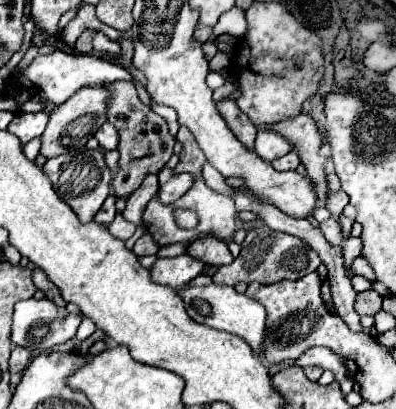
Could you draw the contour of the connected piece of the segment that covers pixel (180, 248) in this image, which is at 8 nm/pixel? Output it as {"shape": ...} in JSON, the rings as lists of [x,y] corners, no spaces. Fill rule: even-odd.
{"shape":[[[193,238],[187,242],[175,243],[169,246],[163,246],[159,249],[157,257],[175,257],[186,253],[187,246],[197,238]]]}

